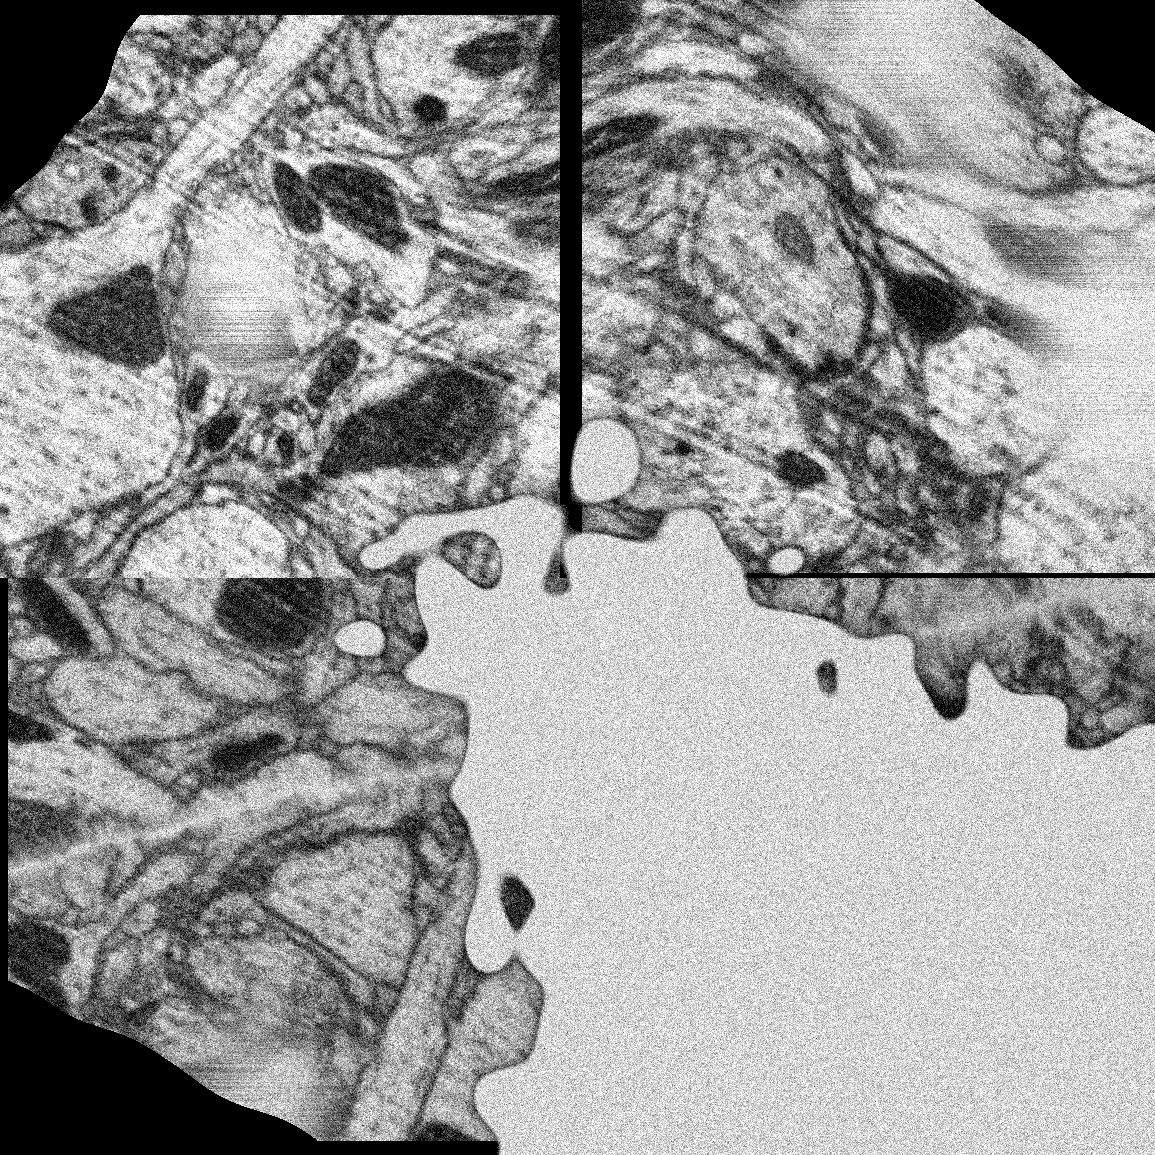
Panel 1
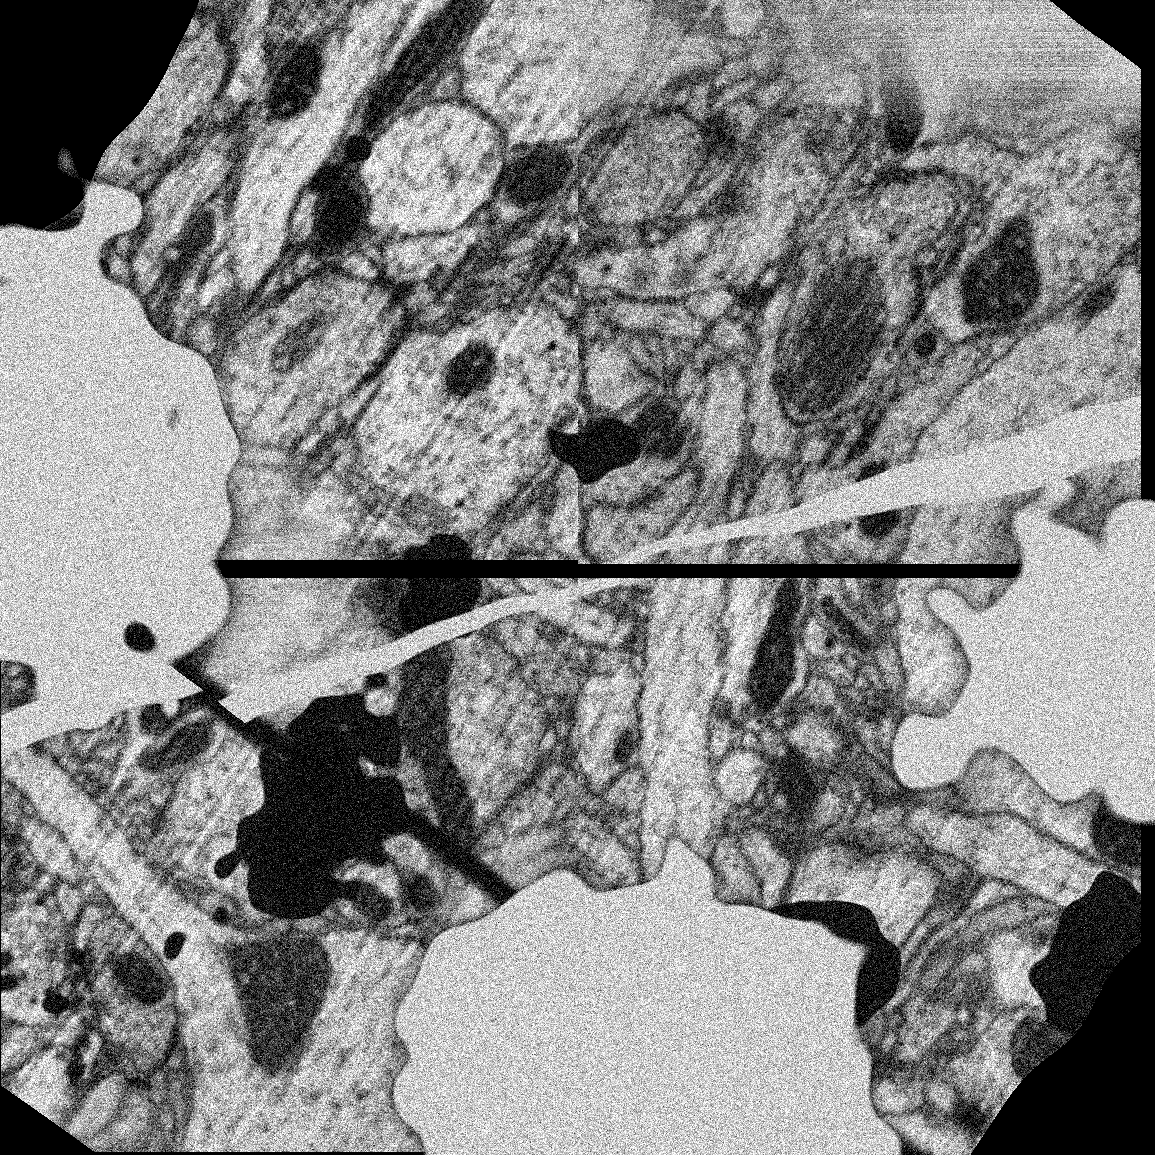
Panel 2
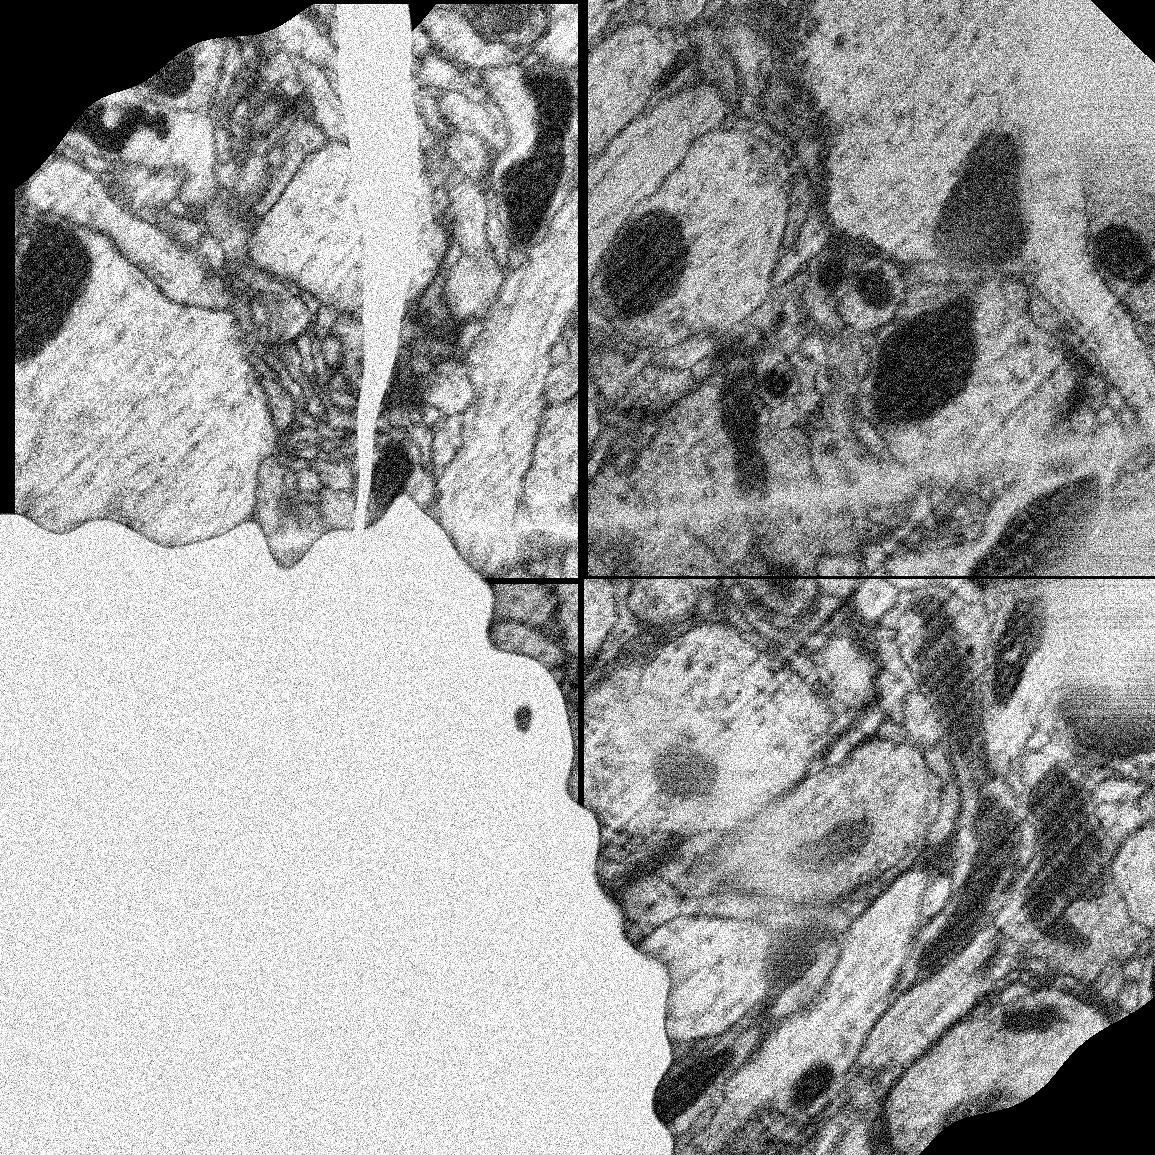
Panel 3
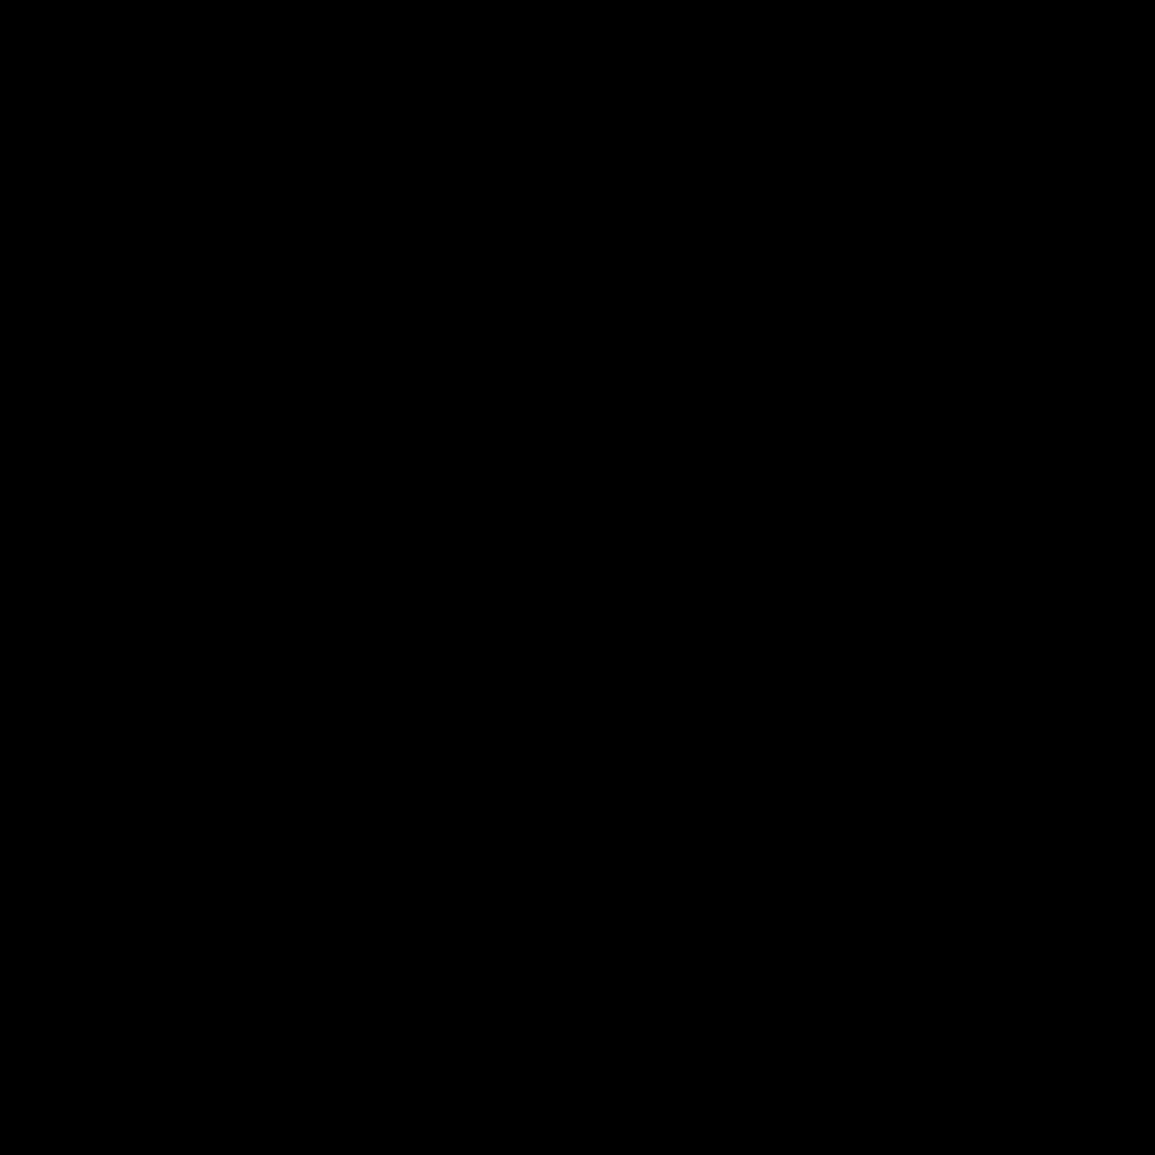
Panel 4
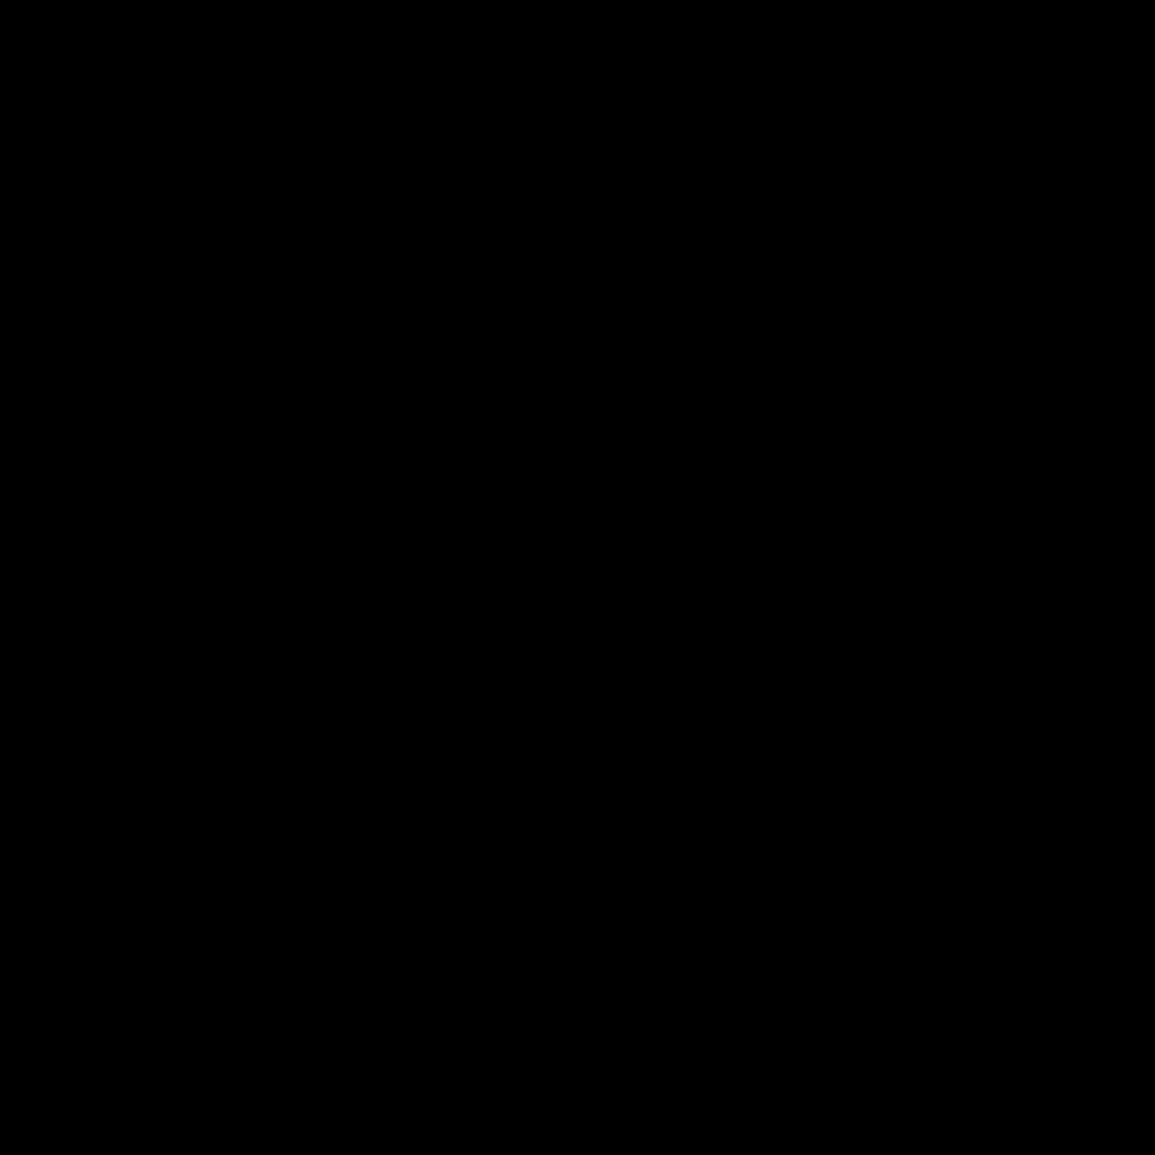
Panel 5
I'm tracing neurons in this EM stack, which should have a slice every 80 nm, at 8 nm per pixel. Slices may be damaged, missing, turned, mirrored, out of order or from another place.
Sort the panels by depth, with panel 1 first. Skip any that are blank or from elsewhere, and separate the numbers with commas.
1, 2, 3

